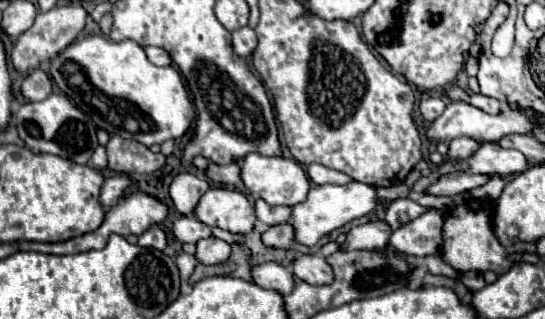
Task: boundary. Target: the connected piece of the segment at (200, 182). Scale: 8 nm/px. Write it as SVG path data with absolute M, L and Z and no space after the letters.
M178 173L170 185L170 197L174 207L182 215L192 215L198 199L208 191L208 181L194 173Z

